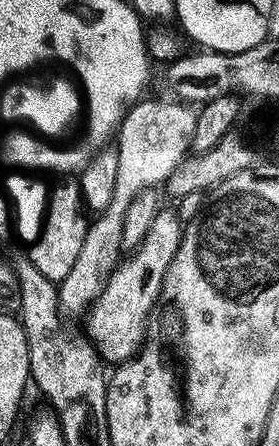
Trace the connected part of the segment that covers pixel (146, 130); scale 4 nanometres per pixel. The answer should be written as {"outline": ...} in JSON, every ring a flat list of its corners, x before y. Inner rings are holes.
{"outline":[[141,98,124,112,118,128,120,145,117,150,117,179,114,181,112,203,106,213,91,220,82,253,74,261,74,269,58,285,59,314,80,315,89,310,98,299,105,283,121,262,121,223,128,206,141,191,159,188,189,154,196,115,187,102,167,103,164,99],[192,110,192,111,191,111]]}

